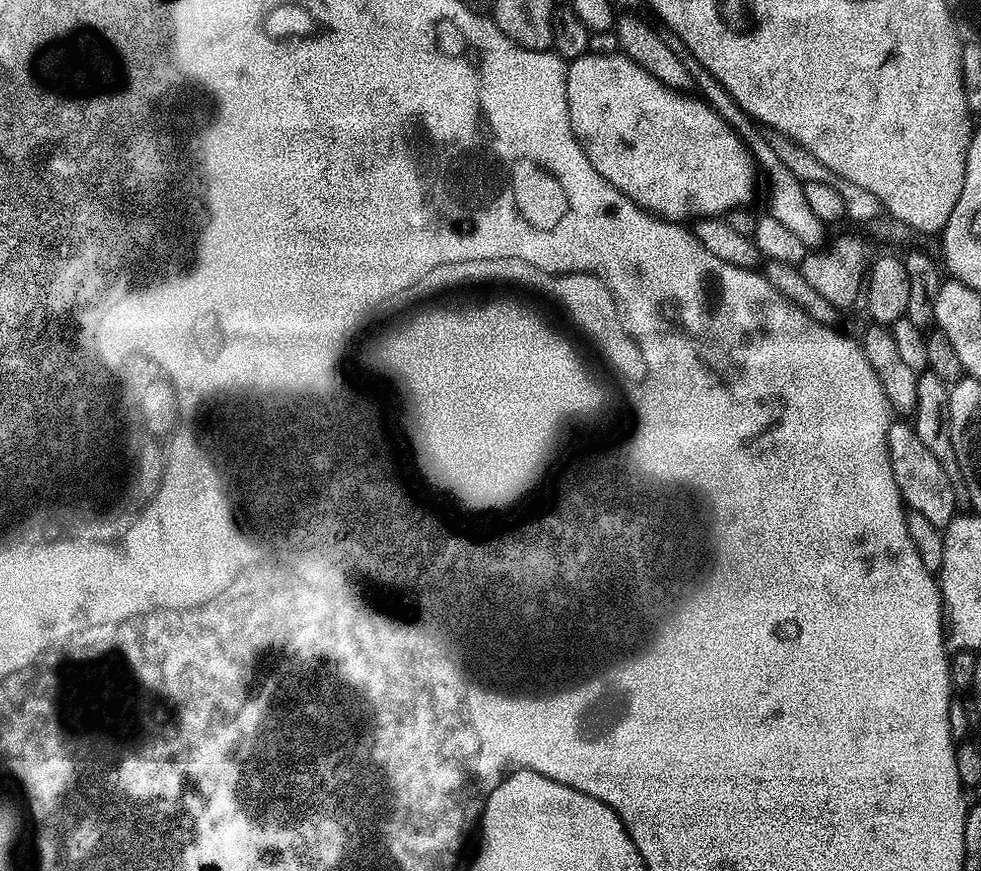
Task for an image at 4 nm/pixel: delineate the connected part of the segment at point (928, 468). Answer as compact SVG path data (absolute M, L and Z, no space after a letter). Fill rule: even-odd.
M893 423L888 431L888 453L890 466L894 470L892 481L898 482L898 490L905 505L911 511L923 514L929 522L934 522L934 526L942 530L947 528L948 523L958 515L953 484L950 478L946 478L946 470L942 470L942 462L938 462L938 458L934 458L934 454L926 450L922 438L918 438L916 429L911 423Z

